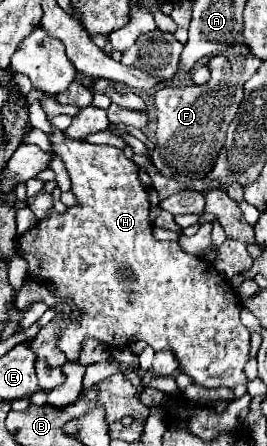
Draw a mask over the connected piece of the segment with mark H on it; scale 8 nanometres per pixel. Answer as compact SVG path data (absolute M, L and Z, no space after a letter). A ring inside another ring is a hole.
M55 126L49 134L49 142L53 152L65 162L73 182L73 192L77 190L75 194L79 204L69 208L65 214L52 209L46 219L37 221L31 230L17 238L17 254L27 262L27 274L31 278L53 284L53 294L57 298L69 298L73 302L53 306L53 322L67 324L57 340L57 346L63 350L67 360L79 358L83 340L87 338L109 348L123 348L125 344L143 340L153 350L173 350L179 370L197 386L235 388L237 384L247 384L243 368L249 360L251 334L247 334L247 328L239 318L239 296L209 260L185 254L177 242L159 242L153 238L149 222L151 188L141 184L139 166L133 160L127 160L115 146L73 140ZM73 306L77 308L75 320L71 318Z

